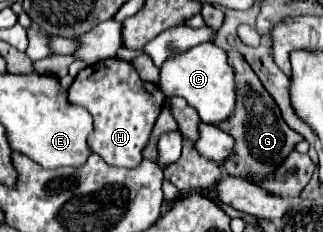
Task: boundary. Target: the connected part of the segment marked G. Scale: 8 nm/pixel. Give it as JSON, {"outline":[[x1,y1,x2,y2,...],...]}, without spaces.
{"outline":[[228,51,228,63,236,81,236,109,228,121,220,123,220,129,234,137,234,149,232,157,226,161,226,169,232,177,260,183,280,167,280,161,284,161,288,153,294,151,296,143,302,141,302,135,284,123,276,101,272,101,270,93,264,89,252,67,244,61,244,57,240,57,238,51]]}

